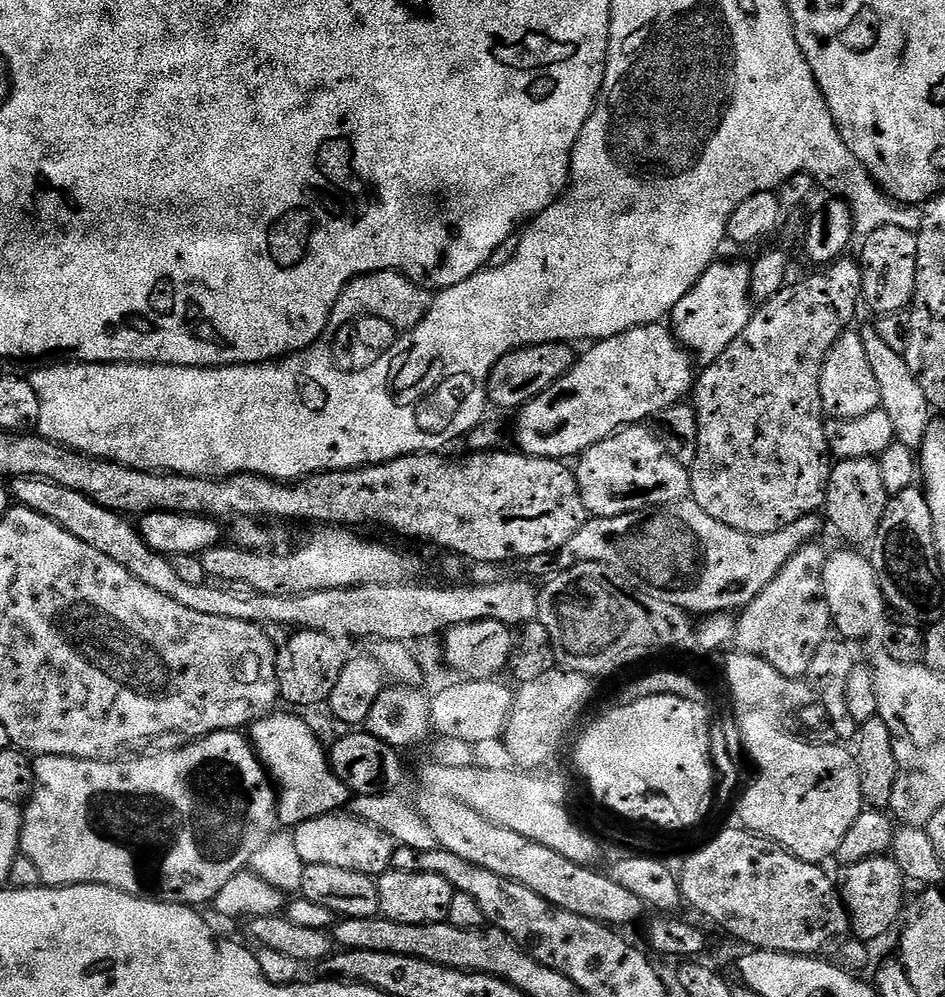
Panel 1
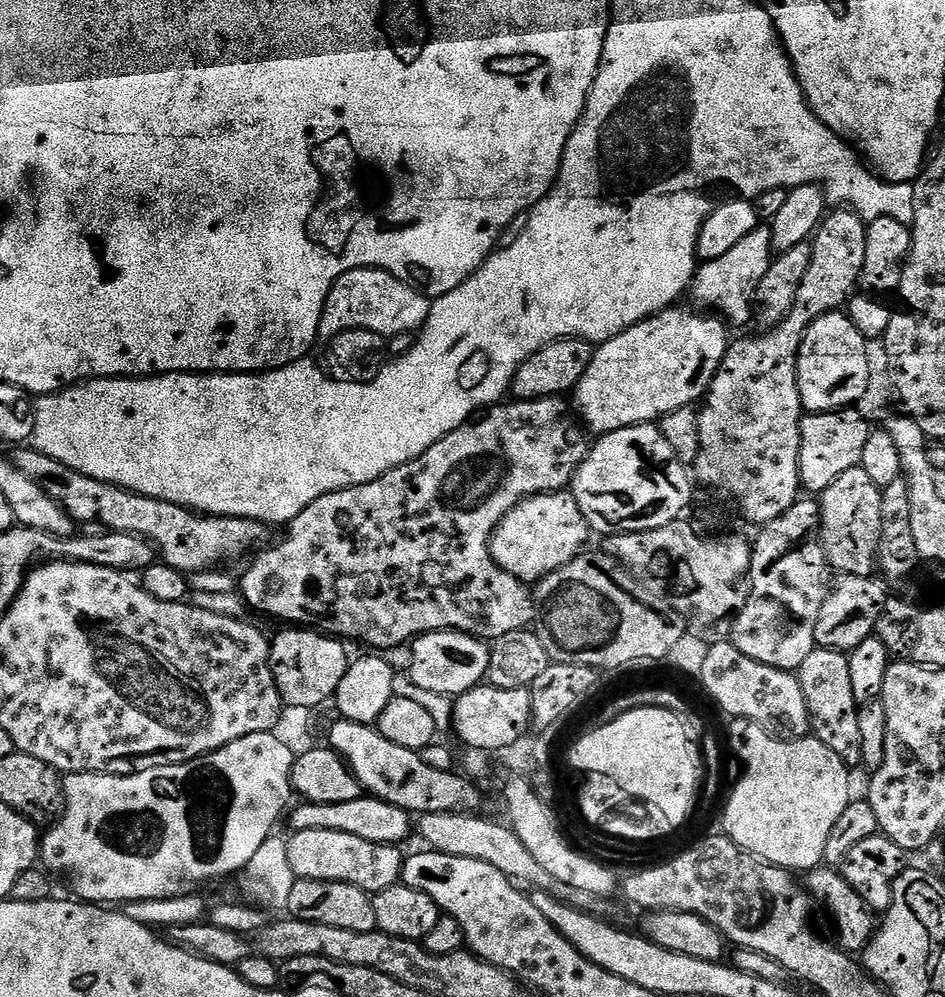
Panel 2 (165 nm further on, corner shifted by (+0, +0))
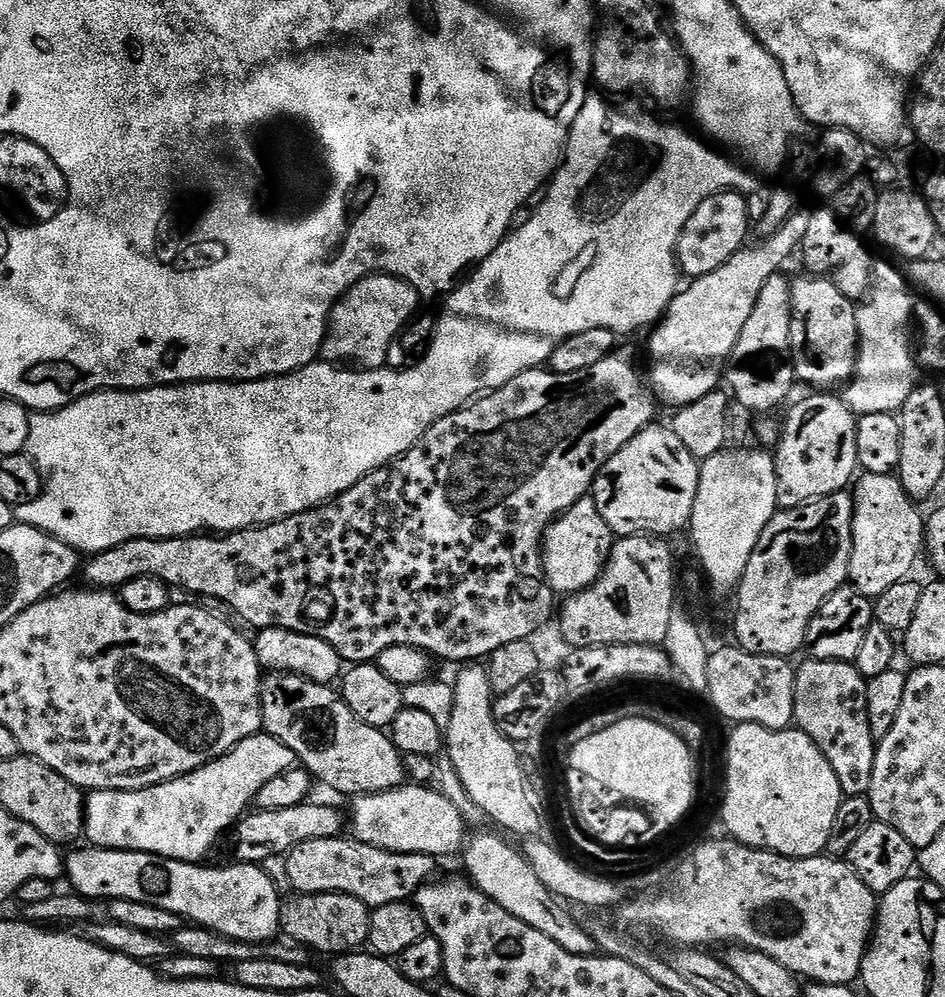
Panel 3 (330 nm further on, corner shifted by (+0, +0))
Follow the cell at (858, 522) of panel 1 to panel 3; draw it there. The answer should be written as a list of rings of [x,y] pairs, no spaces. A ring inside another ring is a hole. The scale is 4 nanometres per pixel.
[[[864,474],[855,481],[852,492],[852,557],[848,563],[848,578],[851,587],[863,596],[875,598],[886,594],[890,586],[909,579],[913,575],[912,567],[916,564],[916,555],[925,547],[925,517],[920,517],[917,505],[902,490],[895,475]]]

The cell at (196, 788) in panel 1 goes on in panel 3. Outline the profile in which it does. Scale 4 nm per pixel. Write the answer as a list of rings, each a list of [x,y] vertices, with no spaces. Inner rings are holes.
[[[257,734],[235,744],[225,756],[173,780],[142,790],[88,792],[84,832],[97,848],[149,852],[171,860],[200,862],[215,846],[216,839],[253,807],[258,790],[296,763],[295,754],[282,741]]]

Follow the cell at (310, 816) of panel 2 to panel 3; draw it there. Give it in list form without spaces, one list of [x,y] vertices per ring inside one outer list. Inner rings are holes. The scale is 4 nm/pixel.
[[[305,802],[298,806],[290,806],[282,810],[256,810],[245,815],[235,825],[236,856],[241,864],[263,865],[266,858],[284,856],[294,846],[302,842],[314,842],[314,838],[334,838],[341,835],[346,828],[346,816],[328,804],[312,804]]]

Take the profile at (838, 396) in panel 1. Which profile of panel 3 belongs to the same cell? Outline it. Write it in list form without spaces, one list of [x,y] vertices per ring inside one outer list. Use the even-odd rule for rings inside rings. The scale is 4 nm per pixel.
[[[803,274],[797,280],[793,279],[791,281],[792,286],[792,321],[790,322],[790,346],[788,351],[790,353],[790,367],[794,373],[795,379],[800,380],[804,384],[813,384],[813,389],[816,390],[832,390],[832,388],[837,384],[837,386],[843,386],[852,379],[852,374],[856,370],[856,350],[858,347],[858,324],[856,322],[856,309],[857,305],[853,301],[848,300],[846,296],[843,296],[839,291],[838,287],[832,278],[825,278],[822,276],[814,276],[811,274]]]

